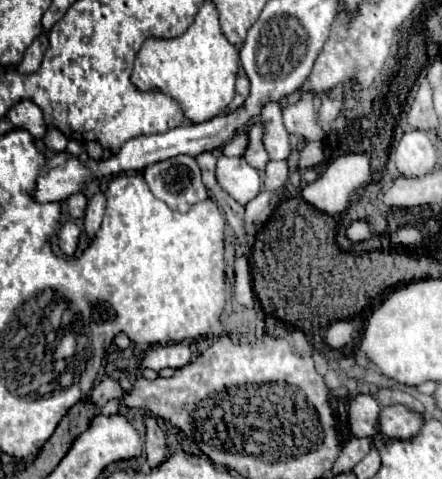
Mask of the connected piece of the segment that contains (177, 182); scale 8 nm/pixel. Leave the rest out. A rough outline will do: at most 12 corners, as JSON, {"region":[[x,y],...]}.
{"region":[[192,156],[154,162],[142,176],[156,198],[186,212],[208,198]]}

